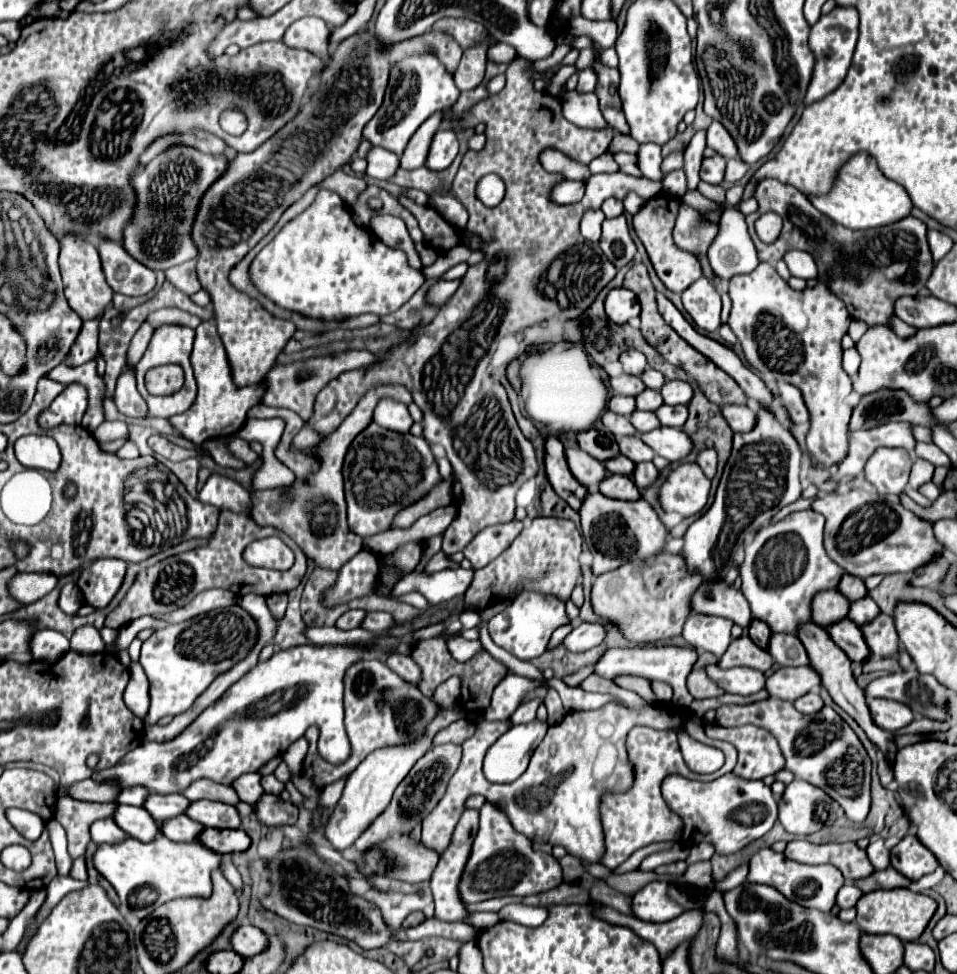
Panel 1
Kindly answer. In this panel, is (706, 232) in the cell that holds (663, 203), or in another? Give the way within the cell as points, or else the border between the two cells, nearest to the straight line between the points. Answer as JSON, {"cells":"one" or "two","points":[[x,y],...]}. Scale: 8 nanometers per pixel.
{"cells":"two","points":[[679,199],[680,205],[675,228],[673,229],[673,239],[678,248],[693,254],[695,261]]}

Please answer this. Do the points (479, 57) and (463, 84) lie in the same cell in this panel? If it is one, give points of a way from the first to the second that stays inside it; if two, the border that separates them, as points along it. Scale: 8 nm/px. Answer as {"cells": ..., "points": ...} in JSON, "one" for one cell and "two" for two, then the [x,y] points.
{"cells":"one","points":[[473,71]]}

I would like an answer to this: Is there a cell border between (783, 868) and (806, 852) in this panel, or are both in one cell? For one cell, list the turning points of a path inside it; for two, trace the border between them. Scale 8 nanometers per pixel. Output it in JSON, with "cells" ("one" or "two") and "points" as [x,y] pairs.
{"cells":"two","points":[[784,853],[786,855],[786,858],[804,864],[832,864],[832,866],[835,866],[842,873],[842,876],[844,877],[845,881]]}

